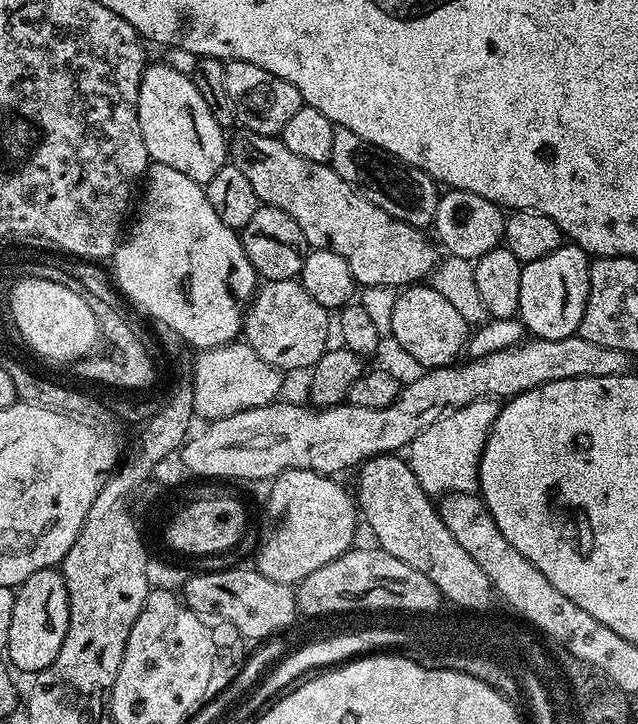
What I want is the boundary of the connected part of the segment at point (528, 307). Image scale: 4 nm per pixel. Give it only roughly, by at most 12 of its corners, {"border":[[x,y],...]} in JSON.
{"border":[[577,244],[522,267],[533,337],[577,335],[590,257]]}

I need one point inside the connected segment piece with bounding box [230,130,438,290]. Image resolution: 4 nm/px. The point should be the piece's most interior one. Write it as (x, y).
(381, 250)

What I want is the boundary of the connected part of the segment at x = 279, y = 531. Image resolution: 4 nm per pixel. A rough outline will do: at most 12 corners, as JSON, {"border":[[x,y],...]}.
{"border":[[287,468],[254,567],[296,586],[353,547],[339,479]]}

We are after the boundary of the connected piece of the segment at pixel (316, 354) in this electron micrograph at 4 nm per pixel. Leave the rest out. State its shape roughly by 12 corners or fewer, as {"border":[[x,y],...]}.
{"border":[[299,279],[257,287],[242,336],[288,374],[330,347],[329,309]]}

